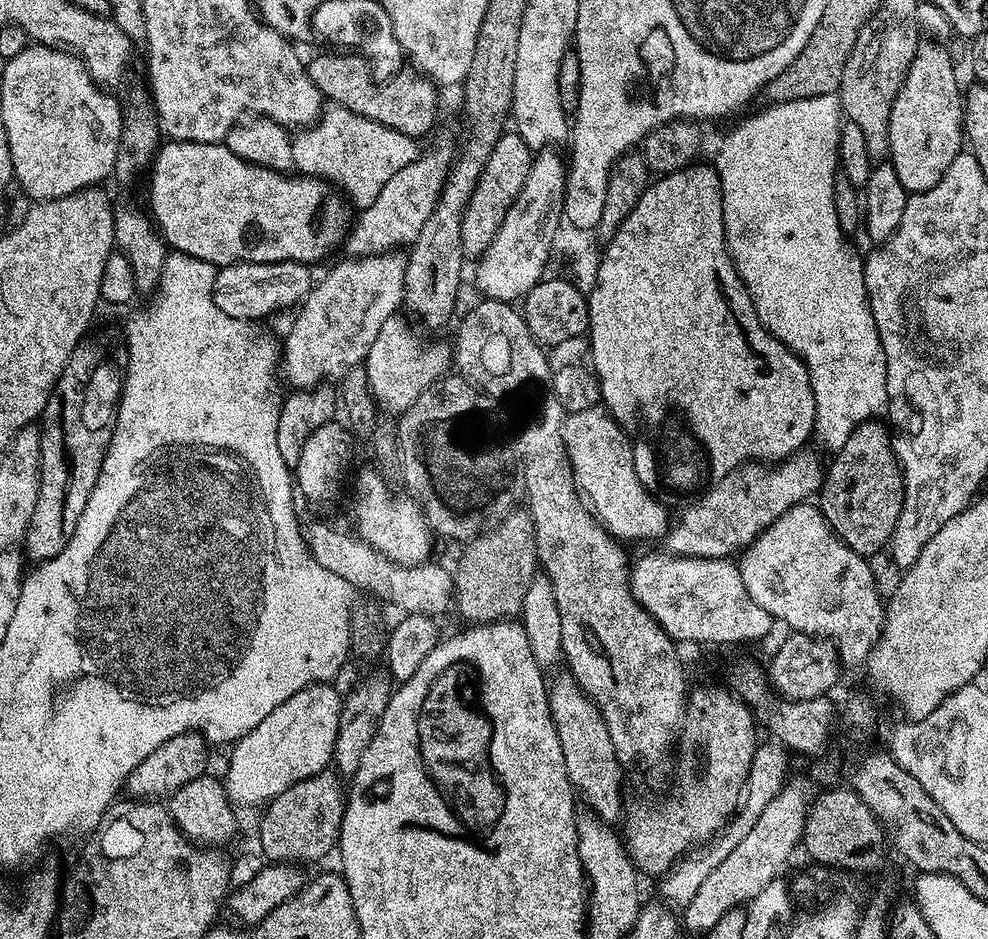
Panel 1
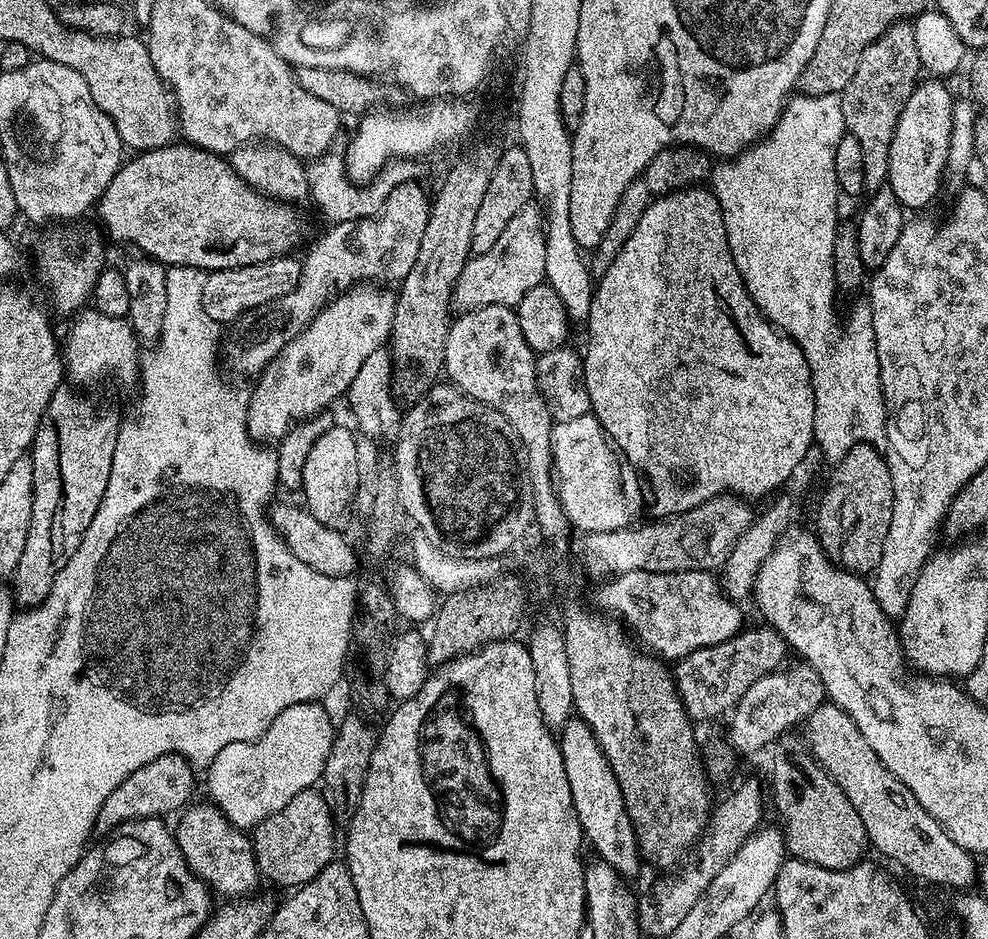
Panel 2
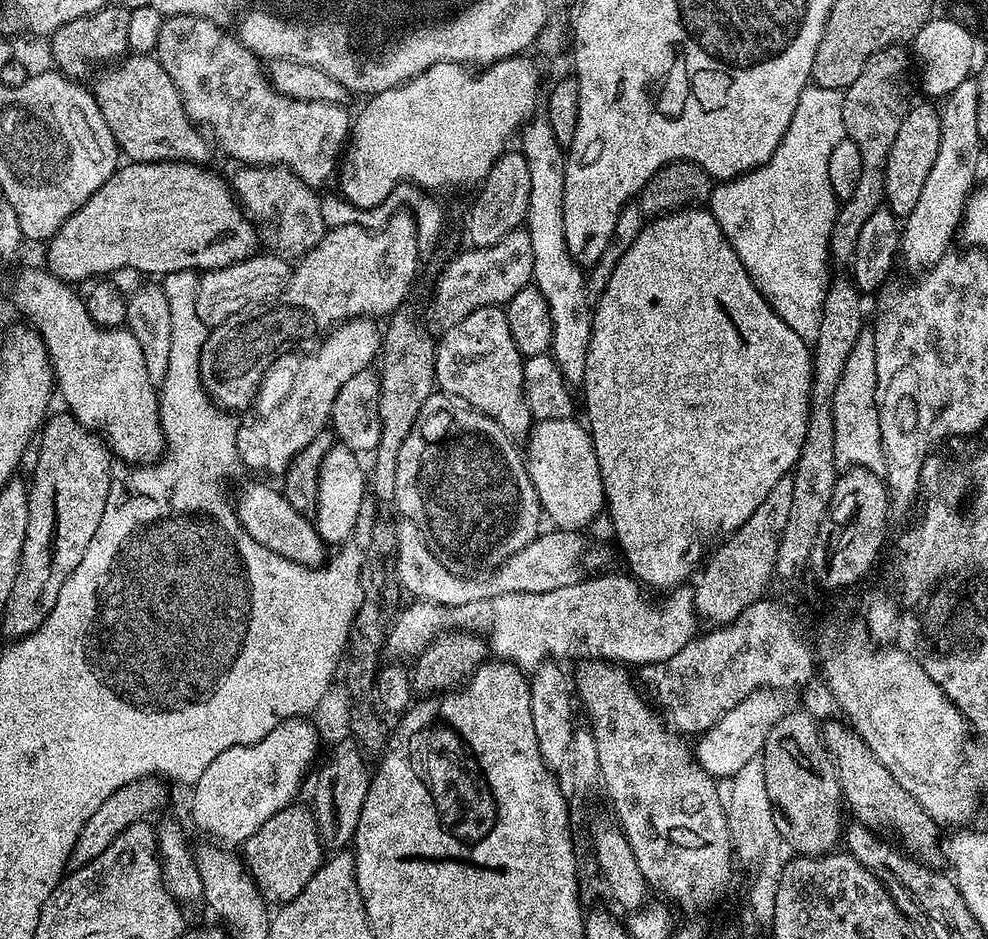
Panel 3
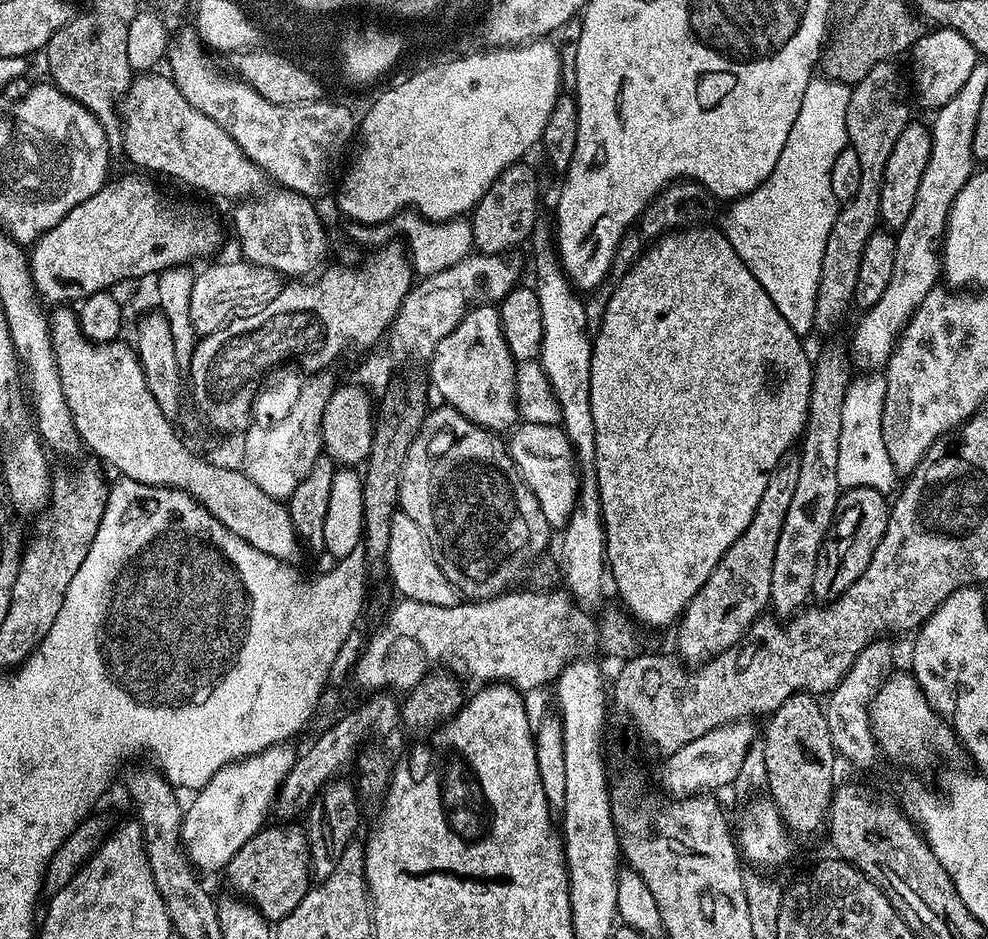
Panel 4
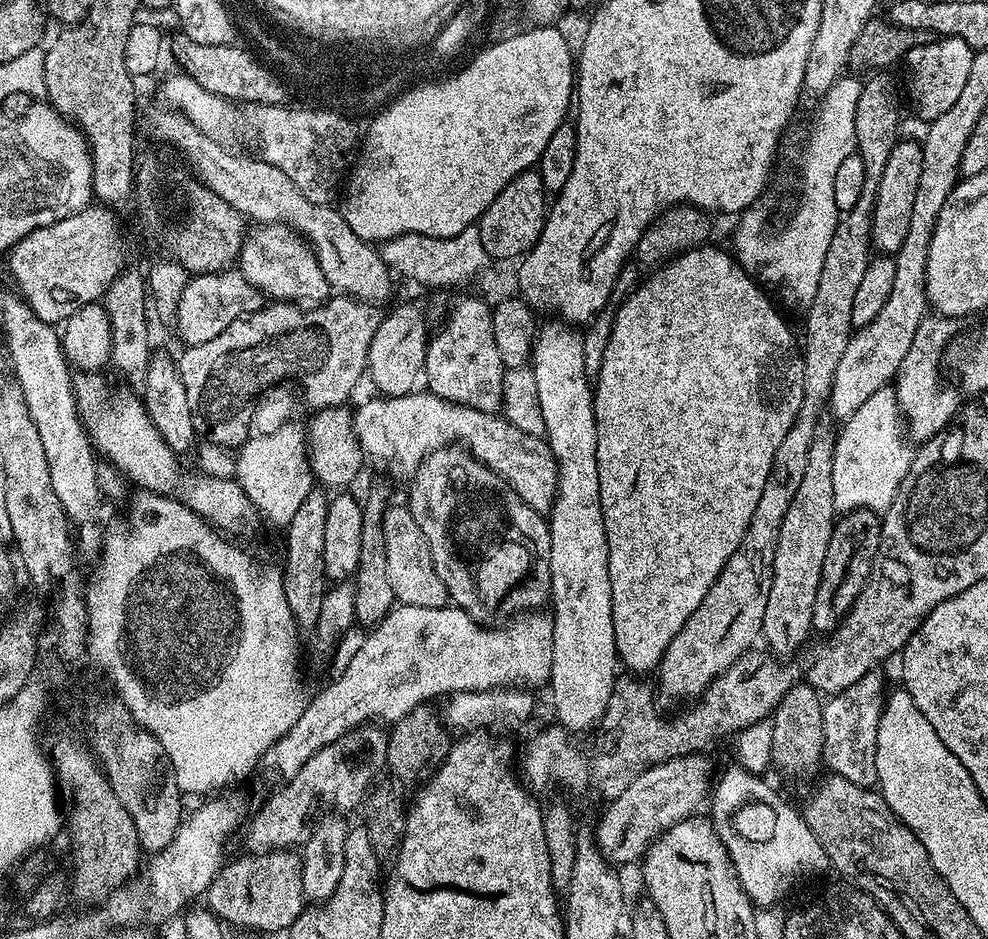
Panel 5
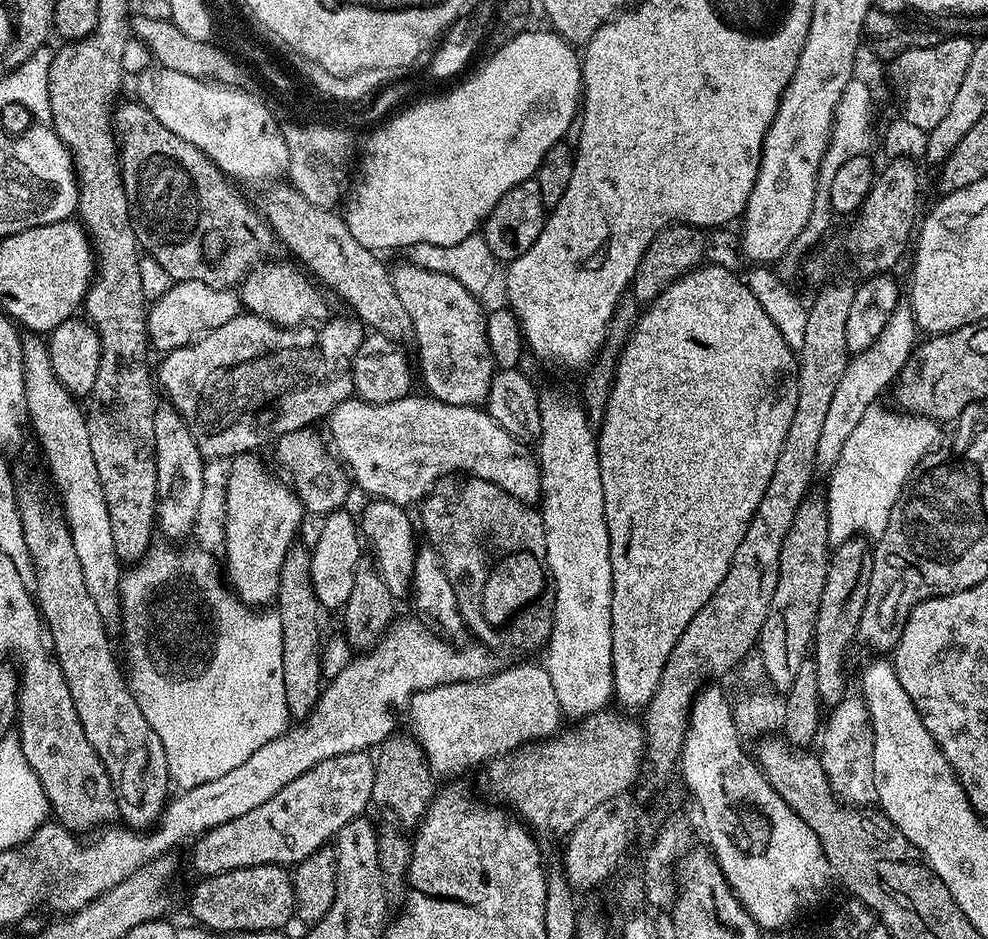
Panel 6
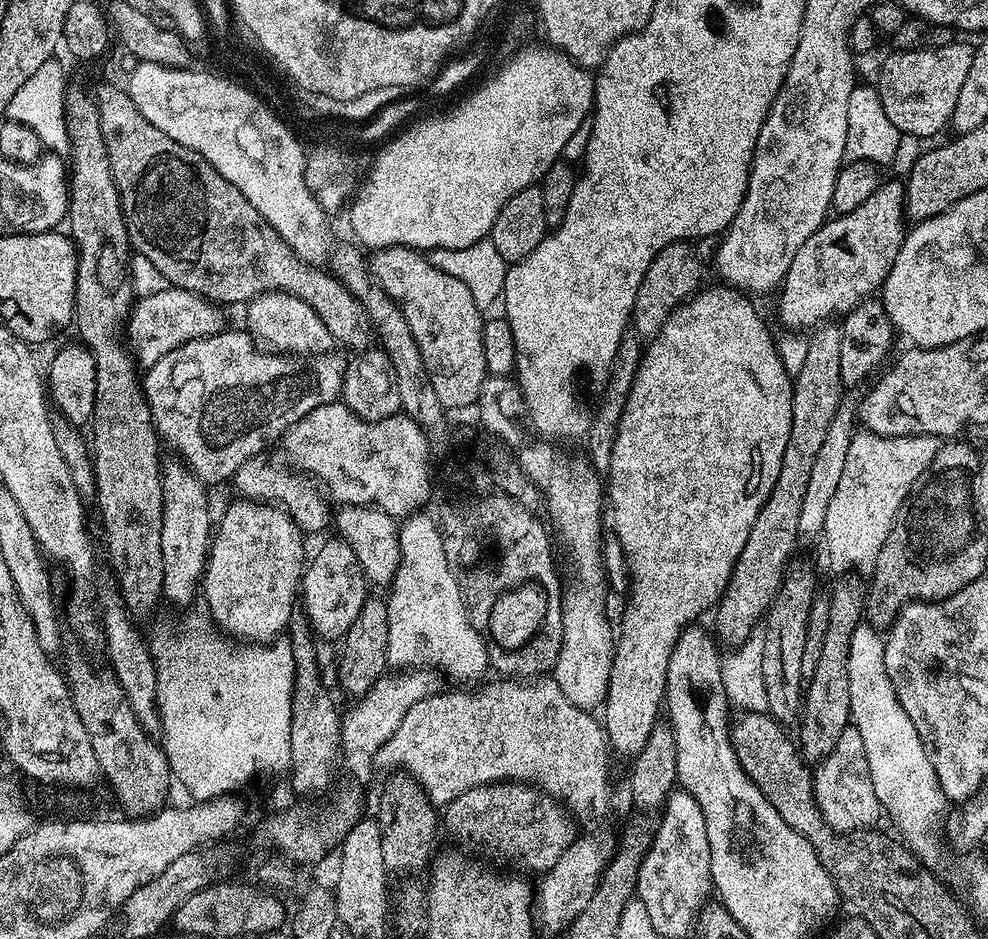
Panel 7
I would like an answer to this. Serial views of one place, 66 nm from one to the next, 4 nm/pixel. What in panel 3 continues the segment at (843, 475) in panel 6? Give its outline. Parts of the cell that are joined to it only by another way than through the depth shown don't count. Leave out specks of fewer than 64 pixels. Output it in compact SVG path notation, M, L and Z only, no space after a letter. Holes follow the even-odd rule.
M871 331L861 332L854 350L850 350L850 358L846 358L846 366L832 395L832 413L837 469L869 468L879 473L885 467L886 457L880 444L880 413L876 407L876 337Z

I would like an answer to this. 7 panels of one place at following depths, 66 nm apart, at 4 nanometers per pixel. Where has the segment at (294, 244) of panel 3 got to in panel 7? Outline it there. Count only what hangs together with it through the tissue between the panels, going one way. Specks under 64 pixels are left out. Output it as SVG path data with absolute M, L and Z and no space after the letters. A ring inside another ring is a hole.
M263 292L260 296L248 301L247 331L265 349L274 353L287 353L293 356L307 358L309 356L320 356L333 351L334 341L330 330L318 318L316 311L302 298L298 298L289 292Z

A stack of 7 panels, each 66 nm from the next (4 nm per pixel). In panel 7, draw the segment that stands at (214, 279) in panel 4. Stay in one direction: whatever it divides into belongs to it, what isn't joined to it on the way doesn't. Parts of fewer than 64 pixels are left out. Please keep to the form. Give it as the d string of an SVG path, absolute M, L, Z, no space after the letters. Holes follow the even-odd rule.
M168 287L158 294L141 296L132 305L126 321L126 344L137 365L147 370L154 366L175 347L180 347L192 339L202 339L221 331L220 312L211 300L205 300L196 292L184 288Z

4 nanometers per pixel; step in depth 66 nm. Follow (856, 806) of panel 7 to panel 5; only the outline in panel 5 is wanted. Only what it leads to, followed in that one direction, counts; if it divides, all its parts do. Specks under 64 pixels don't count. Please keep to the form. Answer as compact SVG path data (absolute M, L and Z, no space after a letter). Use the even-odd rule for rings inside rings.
M877 669L823 703L823 750L825 767L862 788L873 787L877 778L878 722L883 712L884 684Z

